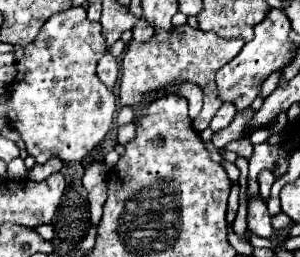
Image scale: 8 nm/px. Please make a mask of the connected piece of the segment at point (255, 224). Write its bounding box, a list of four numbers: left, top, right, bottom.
[247,197,273,239]

